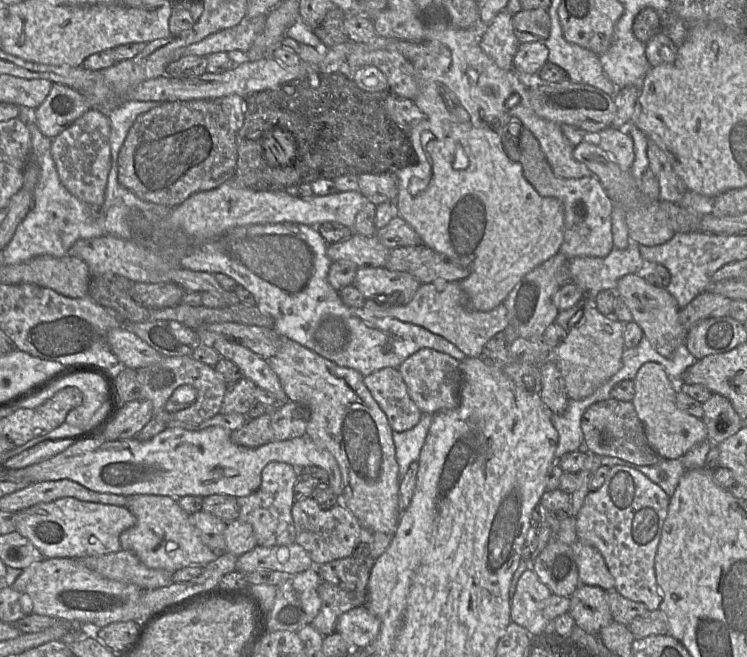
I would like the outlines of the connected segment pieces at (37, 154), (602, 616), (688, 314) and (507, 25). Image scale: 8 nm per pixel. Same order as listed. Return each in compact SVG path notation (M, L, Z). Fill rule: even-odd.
M131 100L107 114L111 124L111 169L107 179L105 200L101 206L89 206L63 186L51 153L52 139L40 132L35 121L27 123L31 134L30 159L38 163L40 176L33 191L31 209L17 226L11 241L2 249L6 265L20 264L37 256L64 257L77 241L105 235L113 235L143 246L153 245L153 237L155 230L159 229L159 222L167 218L174 208L144 201L120 185L118 154L136 118L161 103L162 101Z
M580 584L569 598L569 613L582 630L598 634L613 621L607 593L601 587Z
M705 290L680 310L679 321L689 330L696 323L729 314L731 299Z
M506 10L501 11L486 27L480 42L482 50L503 70L514 69L513 61L520 44L514 34L512 18Z

